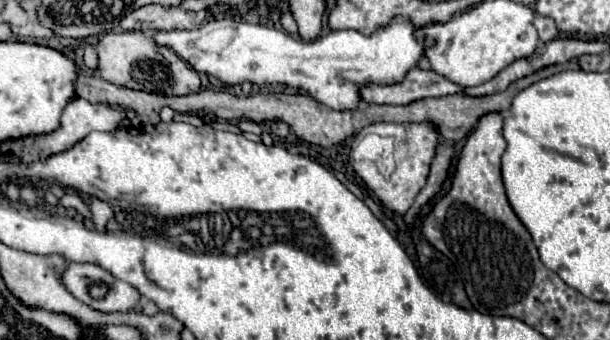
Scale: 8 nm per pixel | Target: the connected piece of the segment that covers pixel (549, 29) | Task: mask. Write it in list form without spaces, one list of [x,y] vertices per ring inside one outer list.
[[[535,16],[535,28],[537,28],[541,42],[551,42],[557,38],[557,28],[555,28],[555,22],[551,18]]]

